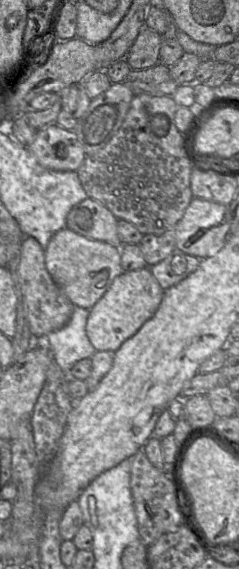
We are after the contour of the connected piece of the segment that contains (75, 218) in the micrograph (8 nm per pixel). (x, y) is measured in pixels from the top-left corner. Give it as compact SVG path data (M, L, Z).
M88 197L72 207L66 217L66 226L82 236L121 248L117 221L107 207Z

